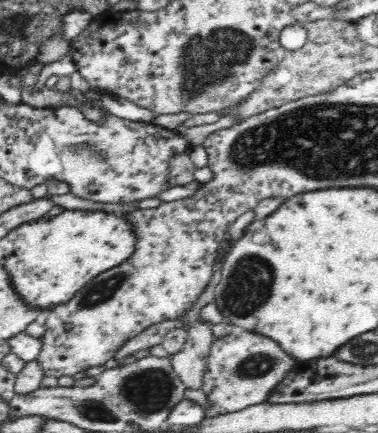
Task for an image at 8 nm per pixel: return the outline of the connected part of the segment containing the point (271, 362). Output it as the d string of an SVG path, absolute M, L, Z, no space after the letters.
M246 331L240 336L230 334L216 339L208 353L204 371L202 389L213 405L211 412L206 411L206 416L238 412L246 406L264 402L270 390L274 390L274 386L280 384L280 378L284 378L284 374L288 374L294 366L296 360L266 336Z

